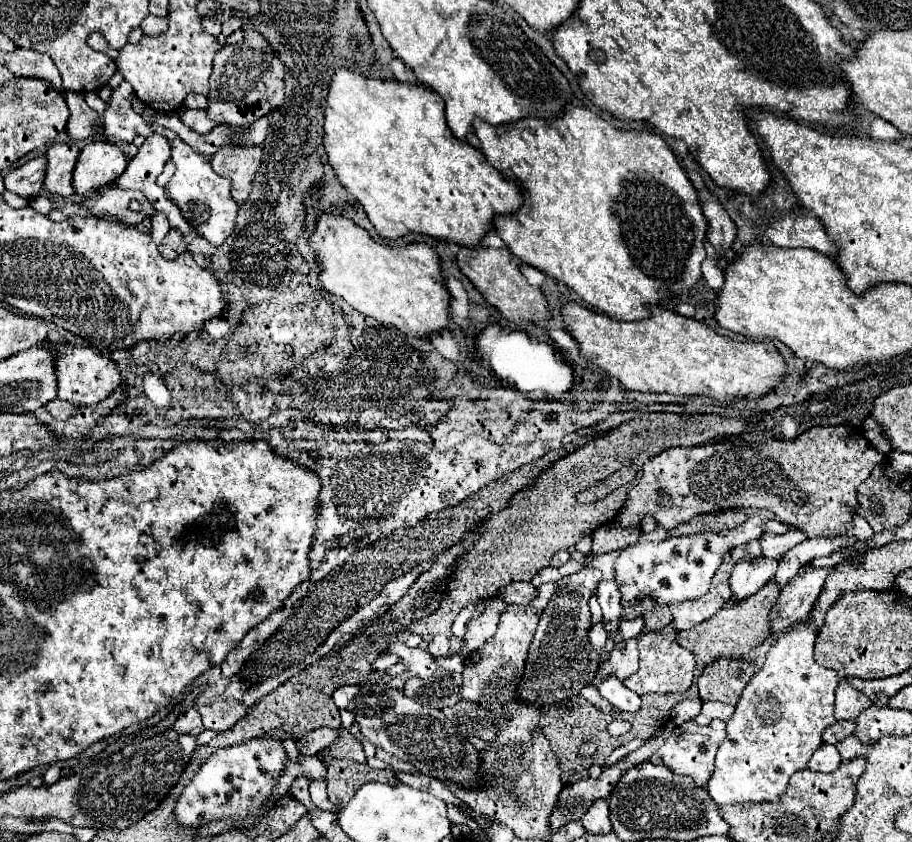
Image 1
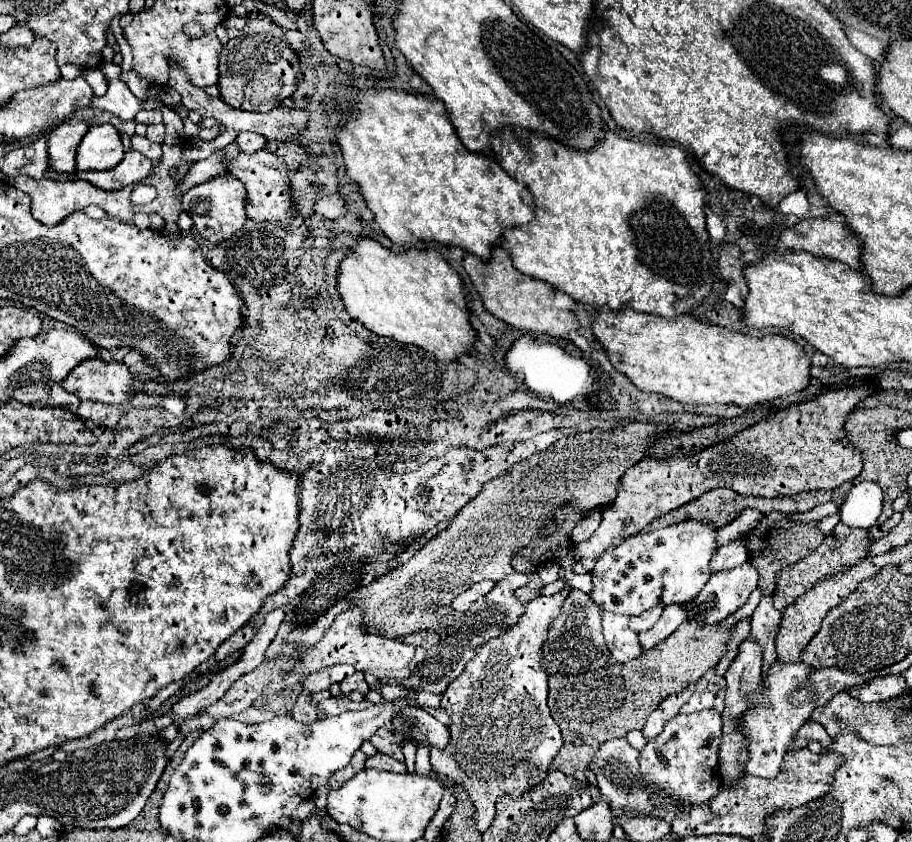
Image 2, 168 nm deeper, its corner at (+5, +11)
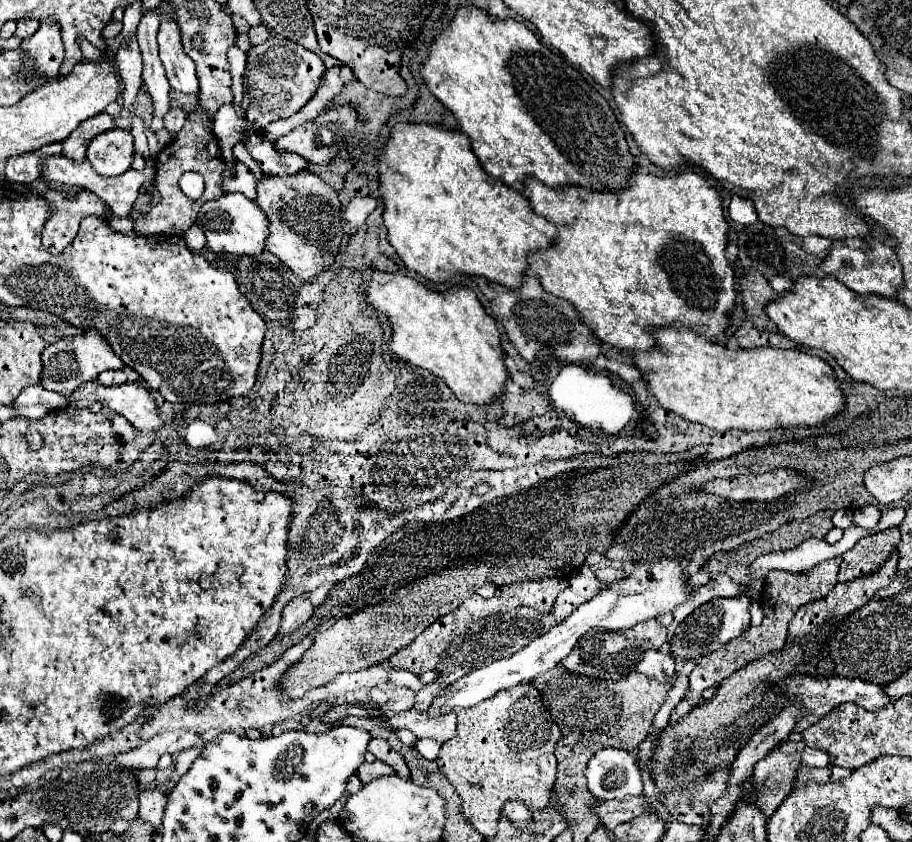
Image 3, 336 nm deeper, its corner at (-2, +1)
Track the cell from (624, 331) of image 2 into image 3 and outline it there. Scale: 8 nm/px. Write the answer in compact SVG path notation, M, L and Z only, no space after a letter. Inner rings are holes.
M664 327L656 329L654 337L658 341L656 351L638 353L634 359L636 367L644 375L650 393L660 401L660 405L686 421L706 425L716 431L774 431L774 429L794 429L794 427L816 427L824 425L828 419L844 411L844 393L838 387L836 373L832 367L808 353L796 349L740 349L732 351L728 347L706 341L702 335L686 327Z

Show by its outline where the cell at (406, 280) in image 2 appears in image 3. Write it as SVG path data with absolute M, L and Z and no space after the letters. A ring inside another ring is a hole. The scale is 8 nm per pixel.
M374 271L366 293L368 303L390 317L394 331L390 349L406 363L444 379L458 401L488 405L504 391L510 373L504 365L500 333L472 289L460 285L450 287L446 293L436 293L412 277Z

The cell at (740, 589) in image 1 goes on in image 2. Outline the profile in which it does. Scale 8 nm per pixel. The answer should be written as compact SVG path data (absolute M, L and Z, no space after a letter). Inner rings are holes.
M739 565L727 571L713 573L707 587L693 599L689 609L691 617L705 619L709 623L723 621L739 607L743 607L757 587L759 573L753 565Z

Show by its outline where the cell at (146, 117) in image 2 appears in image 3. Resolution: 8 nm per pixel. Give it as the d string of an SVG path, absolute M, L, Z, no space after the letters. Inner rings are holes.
M170 109L170 113L164 117L164 127L172 133L172 135L176 135L180 129L182 129L182 125L184 125L184 121L186 121L186 111L184 109Z

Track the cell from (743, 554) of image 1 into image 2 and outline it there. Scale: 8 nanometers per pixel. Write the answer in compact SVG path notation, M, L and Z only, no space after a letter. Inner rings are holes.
M733 539L727 545L719 547L717 555L715 555L715 573L723 571L723 569L731 569L737 567L741 563L749 561L749 549L741 539Z

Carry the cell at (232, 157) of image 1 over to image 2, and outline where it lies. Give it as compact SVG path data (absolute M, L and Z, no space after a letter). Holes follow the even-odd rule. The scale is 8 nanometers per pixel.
M261 149L255 153L243 153L239 151L239 155L235 159L231 159L227 163L227 171L237 177L247 191L247 215L255 221L281 221L283 225L287 225L287 219L291 219L291 201L289 201L289 189L285 189L285 183L289 181L289 171L283 165L283 161L279 157L275 157L273 153Z

